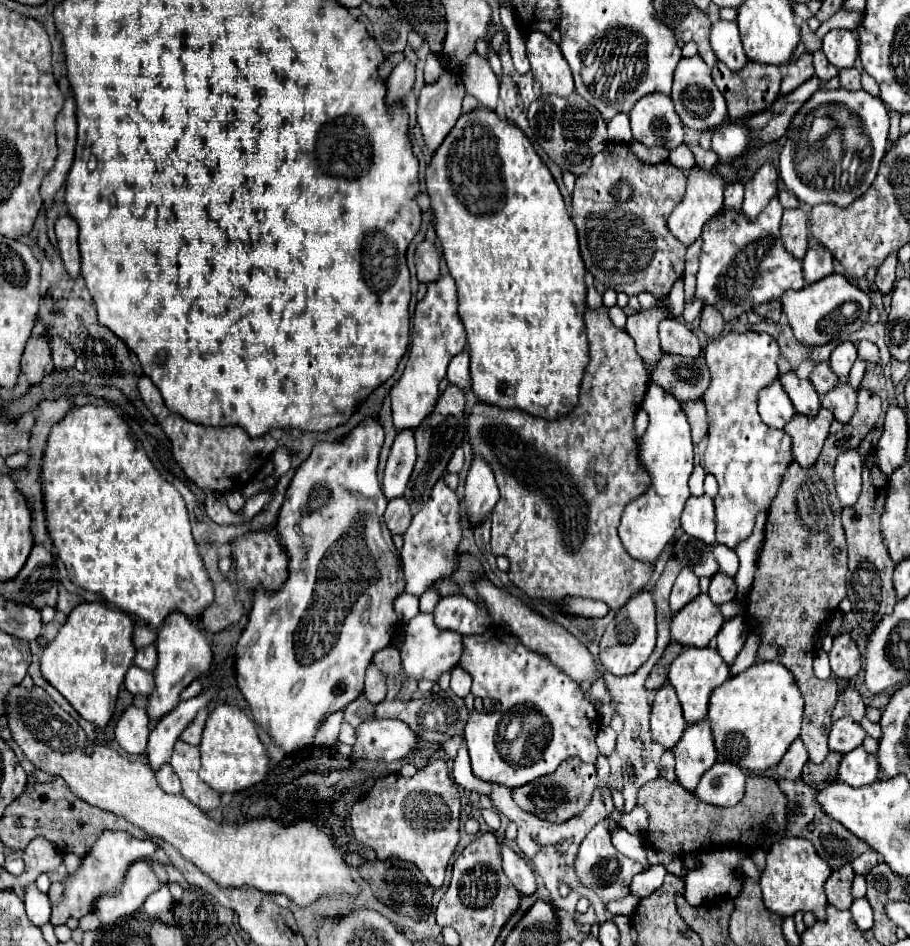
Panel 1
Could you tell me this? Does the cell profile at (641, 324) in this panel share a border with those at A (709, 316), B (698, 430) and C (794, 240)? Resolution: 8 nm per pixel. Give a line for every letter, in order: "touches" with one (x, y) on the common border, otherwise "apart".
A: apart
B: apart
C: apart

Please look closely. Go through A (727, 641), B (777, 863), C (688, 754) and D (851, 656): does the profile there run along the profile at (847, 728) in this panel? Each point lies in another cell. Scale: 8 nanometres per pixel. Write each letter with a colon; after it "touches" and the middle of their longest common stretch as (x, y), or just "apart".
A: apart
B: apart
C: apart
D: apart

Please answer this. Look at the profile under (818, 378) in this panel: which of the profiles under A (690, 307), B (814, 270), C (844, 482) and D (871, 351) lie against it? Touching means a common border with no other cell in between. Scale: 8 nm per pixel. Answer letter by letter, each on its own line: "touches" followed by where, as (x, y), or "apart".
A: apart
B: apart
C: apart
D: apart

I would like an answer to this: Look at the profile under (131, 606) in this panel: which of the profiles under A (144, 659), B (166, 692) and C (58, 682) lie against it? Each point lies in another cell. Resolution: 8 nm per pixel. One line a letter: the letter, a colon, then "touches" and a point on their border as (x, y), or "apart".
A: apart
B: touches (179, 613)
C: touches (119, 609)

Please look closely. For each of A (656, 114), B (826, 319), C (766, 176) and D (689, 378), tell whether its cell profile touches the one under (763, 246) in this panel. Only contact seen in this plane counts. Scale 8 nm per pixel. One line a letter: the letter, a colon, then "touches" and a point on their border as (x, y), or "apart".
A: apart
B: touches (792, 289)
C: touches (759, 212)
D: apart

